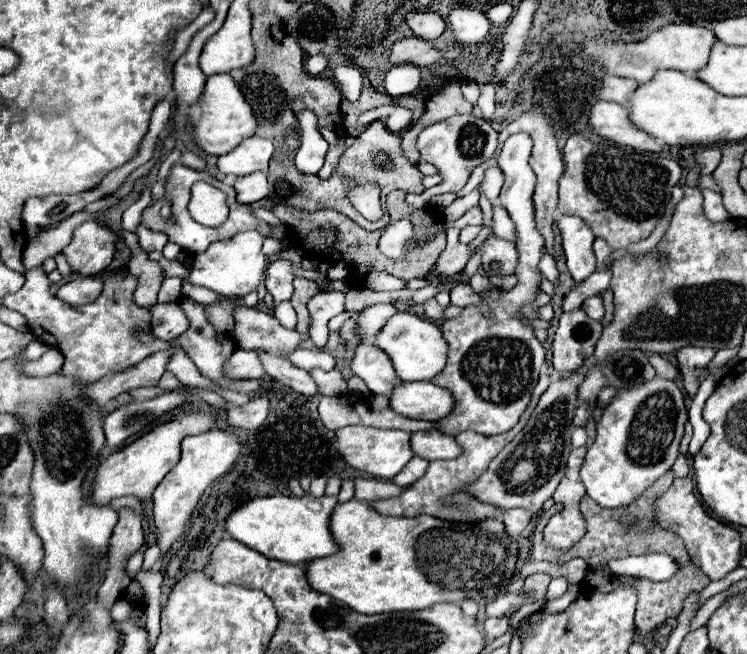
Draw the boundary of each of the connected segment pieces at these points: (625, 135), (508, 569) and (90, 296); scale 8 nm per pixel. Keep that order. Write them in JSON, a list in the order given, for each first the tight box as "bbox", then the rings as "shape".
[{"bbox":[591,102,661,152],"shape":[[[597,102],[591,108],[591,126],[595,134],[613,140],[617,144],[635,148],[635,150],[647,150],[647,152],[661,152],[661,146],[653,136],[647,132],[641,132],[631,120],[627,108],[615,102]]]},{"bbox":[307,498,519,614],"shape":[[[355,498],[345,504],[337,504],[331,516],[331,530],[341,552],[309,562],[307,578],[317,592],[325,592],[341,600],[359,614],[425,610],[437,602],[463,602],[467,598],[491,600],[497,594],[507,592],[519,556],[519,542],[505,532],[499,518],[489,518],[481,524],[453,524],[425,514],[417,518],[383,516],[373,510],[371,504]]]},{"bbox":[57,278,103,306],"shape":[[[71,278],[67,280],[59,290],[57,290],[57,298],[71,304],[71,306],[83,306],[93,302],[99,292],[103,290],[103,280],[101,278]]]}]

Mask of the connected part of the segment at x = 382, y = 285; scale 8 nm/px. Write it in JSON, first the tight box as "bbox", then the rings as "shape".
{"bbox":[365,274,405,290],"shape":[[[371,274],[369,280],[365,280],[365,286],[369,290],[401,290],[405,288],[405,280],[399,280],[391,274]]]}

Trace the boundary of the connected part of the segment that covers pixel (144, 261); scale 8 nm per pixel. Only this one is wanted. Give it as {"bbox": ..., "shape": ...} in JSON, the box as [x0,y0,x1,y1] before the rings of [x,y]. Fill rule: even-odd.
{"bbox":[121,232,165,306],"shape":[[[127,232],[127,236],[121,236],[125,240],[125,244],[131,250],[131,260],[129,260],[129,272],[137,278],[137,288],[133,292],[133,300],[139,306],[153,306],[157,304],[157,292],[163,284],[165,270],[161,268],[159,262],[151,262],[147,258],[147,254],[137,248],[137,236],[133,232]]]}

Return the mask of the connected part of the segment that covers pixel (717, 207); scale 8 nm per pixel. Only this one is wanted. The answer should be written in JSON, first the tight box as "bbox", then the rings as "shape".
{"bbox":[701,190,729,222],"shape":[[[701,190],[705,196],[705,216],[711,222],[723,222],[729,220],[729,212],[723,208],[721,204],[721,194],[713,192],[713,190]]]}

